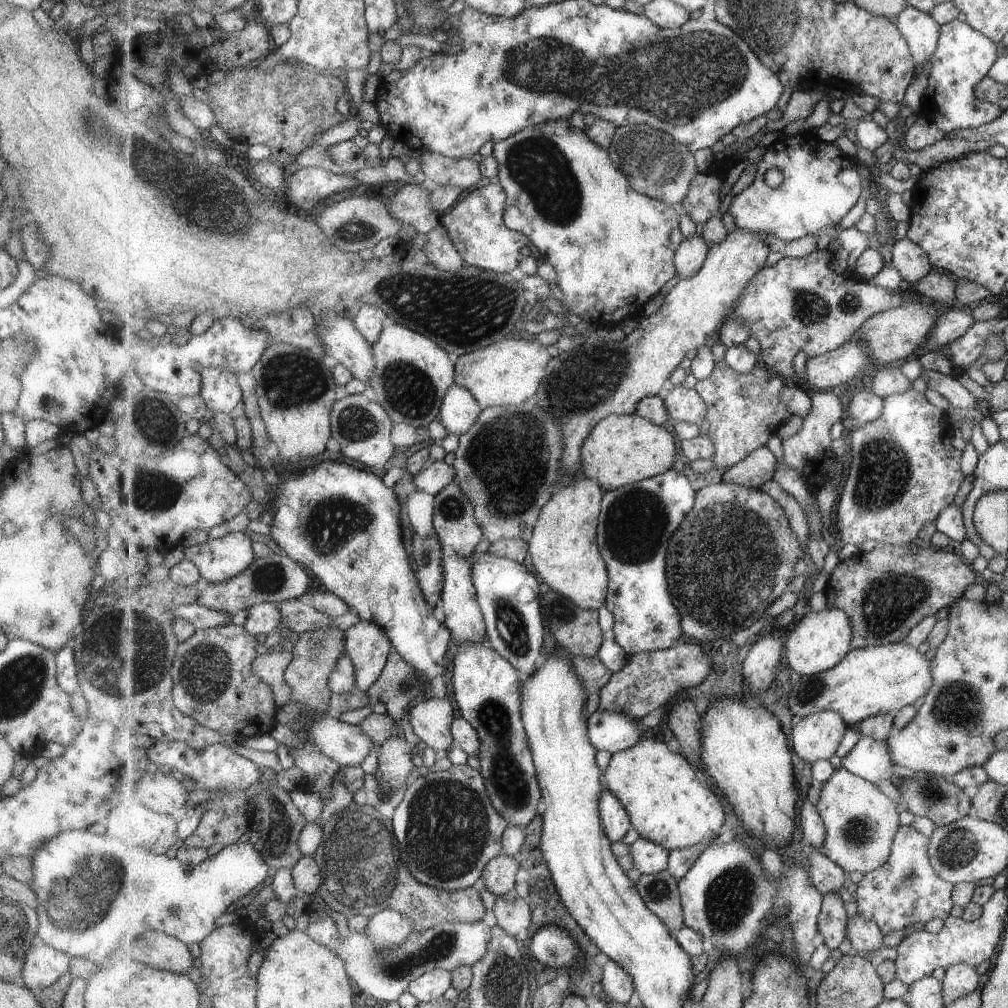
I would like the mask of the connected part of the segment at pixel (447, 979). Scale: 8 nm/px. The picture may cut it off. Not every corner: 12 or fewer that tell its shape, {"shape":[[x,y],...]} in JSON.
{"shape":[[435,969],[408,986],[421,1002],[443,997],[453,987],[452,971]]}

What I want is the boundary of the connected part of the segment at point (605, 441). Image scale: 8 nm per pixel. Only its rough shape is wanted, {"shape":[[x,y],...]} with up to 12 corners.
{"shape":[[664,397],[604,418],[582,446],[605,492],[673,468]]}

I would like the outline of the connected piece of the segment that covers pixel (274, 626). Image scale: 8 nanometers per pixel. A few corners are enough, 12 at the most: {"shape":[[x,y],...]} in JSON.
{"shape":[[279,603],[253,605],[244,624],[253,636],[287,632]]}

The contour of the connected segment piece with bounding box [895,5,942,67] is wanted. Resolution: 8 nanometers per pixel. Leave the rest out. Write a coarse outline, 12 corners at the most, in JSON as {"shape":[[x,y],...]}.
{"shape":[[913,5],[895,26],[908,39],[917,66],[929,66],[942,25]]}

